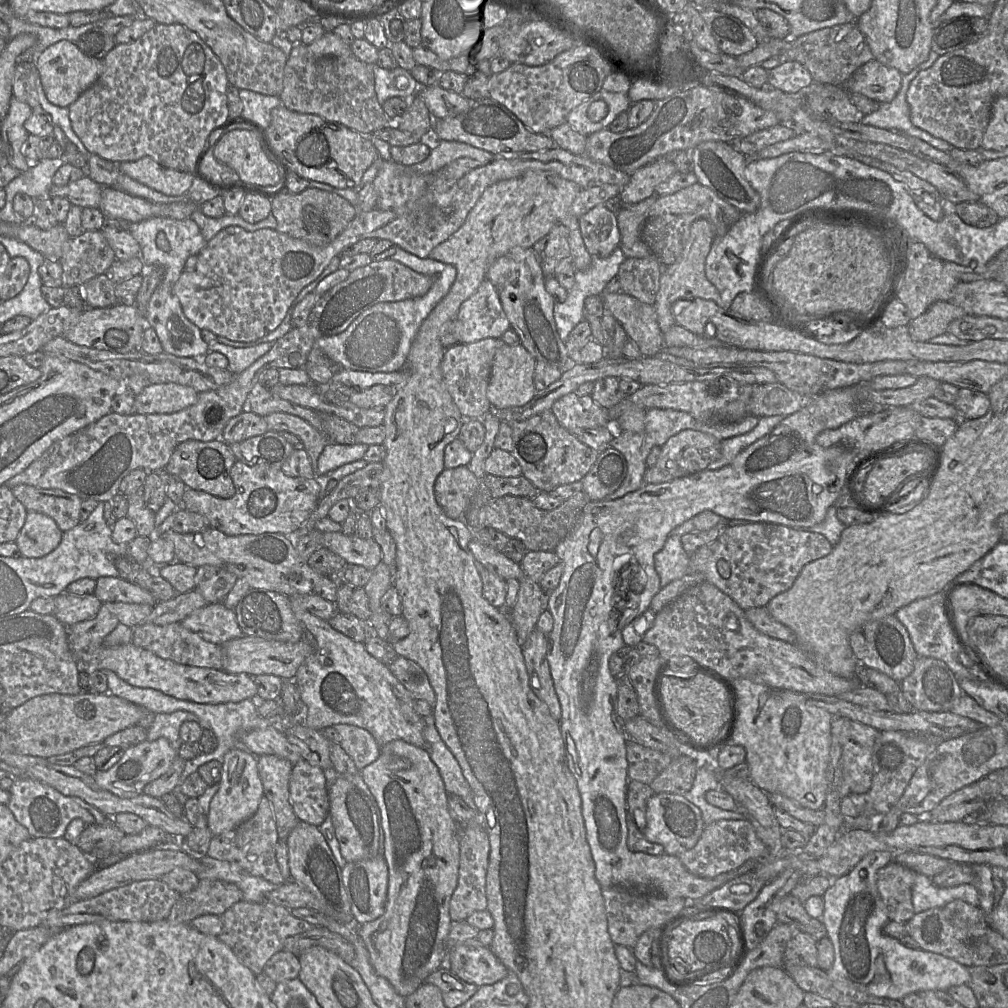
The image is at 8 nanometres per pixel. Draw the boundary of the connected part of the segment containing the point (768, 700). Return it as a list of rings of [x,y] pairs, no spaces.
[[[750,679],[733,680],[738,695],[738,718],[731,744],[743,746],[751,781],[766,793],[780,793],[810,810],[822,809],[828,790],[828,768],[833,716],[808,702],[804,694],[787,689],[772,689]]]

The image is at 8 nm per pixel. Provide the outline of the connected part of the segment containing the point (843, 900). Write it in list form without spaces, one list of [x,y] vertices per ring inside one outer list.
[[[887,851],[868,853],[849,873],[835,879],[835,882],[823,894],[824,913],[821,921],[835,951],[834,963],[826,974],[830,979],[845,983],[860,991],[898,1001],[912,993],[928,990],[947,991],[952,986],[968,984],[971,979],[968,967],[940,954],[906,948],[898,939],[883,933],[883,927],[890,920],[877,889],[877,872],[892,863],[894,857],[895,855]]]

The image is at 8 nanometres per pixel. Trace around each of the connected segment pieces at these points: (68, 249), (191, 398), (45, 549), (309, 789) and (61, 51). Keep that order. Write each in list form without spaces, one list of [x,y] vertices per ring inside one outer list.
[[[83,231],[63,246],[59,263],[63,269],[63,286],[81,286],[105,274],[116,260],[115,254],[101,231]]]
[[[149,384],[135,396],[133,413],[175,413],[195,404],[198,395],[199,393],[194,388],[185,385]]]
[[[27,511],[16,545],[21,556],[41,558],[58,547],[62,535],[63,532],[53,519],[39,512]]]
[[[301,759],[293,765],[289,779],[290,803],[299,821],[319,827],[329,814],[328,772]]]
[[[67,40],[50,45],[35,59],[46,97],[50,103],[59,107],[69,107],[91,87],[102,74],[103,63],[104,59],[85,55],[75,43]]]

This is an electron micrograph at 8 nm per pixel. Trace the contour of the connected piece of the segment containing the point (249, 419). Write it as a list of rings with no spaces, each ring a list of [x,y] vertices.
[[[244,408],[240,414],[229,420],[221,439],[230,445],[251,437],[260,436],[268,430],[263,417]]]

